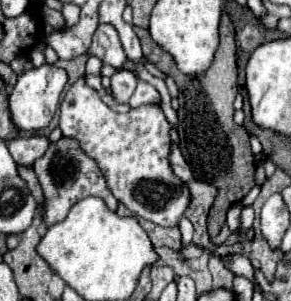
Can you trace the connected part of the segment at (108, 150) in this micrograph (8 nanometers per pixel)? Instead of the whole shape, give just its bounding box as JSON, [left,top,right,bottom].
[60,75,190,227]

